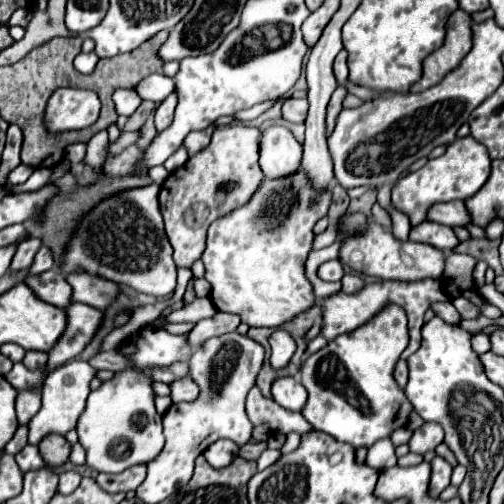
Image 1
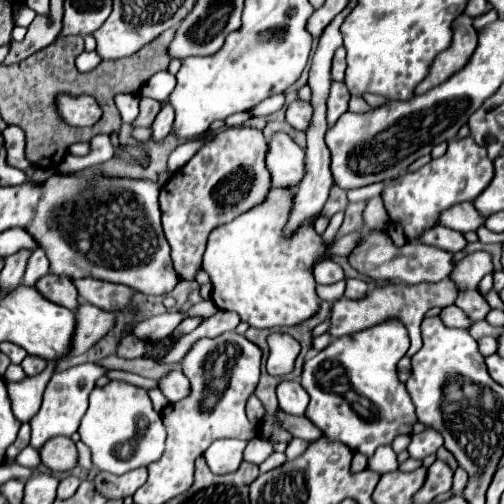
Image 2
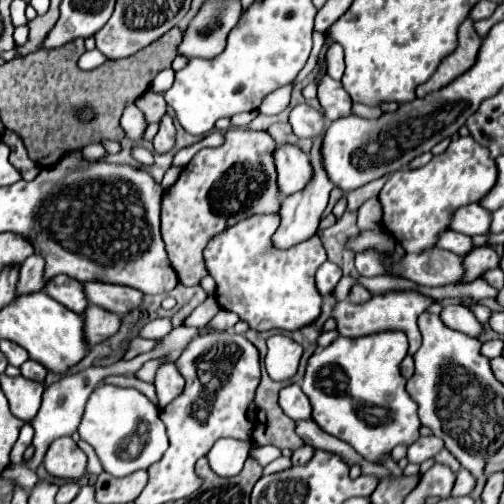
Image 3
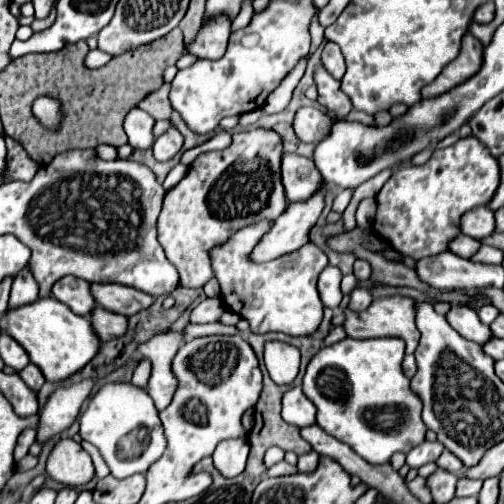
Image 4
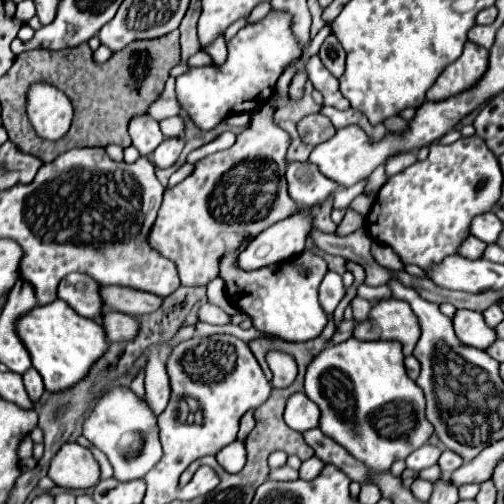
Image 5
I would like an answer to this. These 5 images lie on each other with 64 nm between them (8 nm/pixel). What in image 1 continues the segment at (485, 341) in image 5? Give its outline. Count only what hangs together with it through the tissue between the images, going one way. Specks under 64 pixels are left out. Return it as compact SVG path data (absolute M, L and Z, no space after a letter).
M450 302L434 304L434 306L432 306L432 310L436 312L436 316L440 316L440 318L442 318L444 322L448 322L448 324L460 324L460 320L462 320L460 312L458 312Z

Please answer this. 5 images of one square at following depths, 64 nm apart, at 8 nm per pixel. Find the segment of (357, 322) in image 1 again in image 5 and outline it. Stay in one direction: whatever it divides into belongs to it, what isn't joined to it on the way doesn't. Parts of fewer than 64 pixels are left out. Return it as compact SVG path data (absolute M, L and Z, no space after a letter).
M388 298L372 306L368 322L356 324L354 338L396 340L404 346L404 356L410 356L420 338L420 324L408 302Z

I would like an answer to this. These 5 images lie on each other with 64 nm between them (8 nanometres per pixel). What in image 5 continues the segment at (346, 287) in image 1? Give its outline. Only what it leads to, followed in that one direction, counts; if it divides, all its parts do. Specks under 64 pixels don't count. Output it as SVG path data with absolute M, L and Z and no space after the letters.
M354 298L352 300L352 310L354 310L354 320L356 322L364 322L364 320L368 320L368 314L370 314L370 308L372 308L372 304L368 302L368 300L364 300L364 298Z

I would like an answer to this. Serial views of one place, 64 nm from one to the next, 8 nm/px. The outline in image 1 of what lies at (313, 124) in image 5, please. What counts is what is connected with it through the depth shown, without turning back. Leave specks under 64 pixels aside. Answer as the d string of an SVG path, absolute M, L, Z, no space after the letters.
M304 98L284 100L284 106L282 106L284 120L294 122L294 124L302 124L306 120L306 114L308 114L308 100L304 100Z

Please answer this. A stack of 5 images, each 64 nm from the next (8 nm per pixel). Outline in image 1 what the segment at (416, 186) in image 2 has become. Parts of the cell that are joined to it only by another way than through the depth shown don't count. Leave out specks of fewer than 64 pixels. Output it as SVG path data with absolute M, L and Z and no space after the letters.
M472 136L456 138L452 144L448 144L446 152L436 158L428 160L426 166L422 166L416 172L410 172L394 182L392 188L392 206L398 212L404 212L410 218L410 226L422 224L428 220L428 210L434 204L452 202L452 200L468 200L472 198L490 178L490 158L488 150L476 142Z

